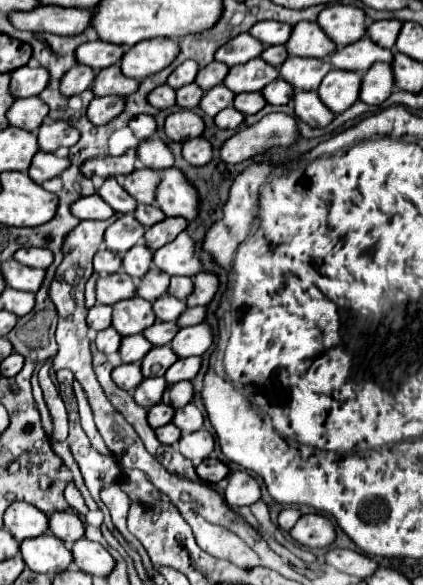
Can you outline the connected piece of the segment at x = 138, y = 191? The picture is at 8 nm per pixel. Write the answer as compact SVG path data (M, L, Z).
M149 168L135 170L133 174L125 176L123 188L141 204L153 204L155 202L155 188L159 186L161 174Z

